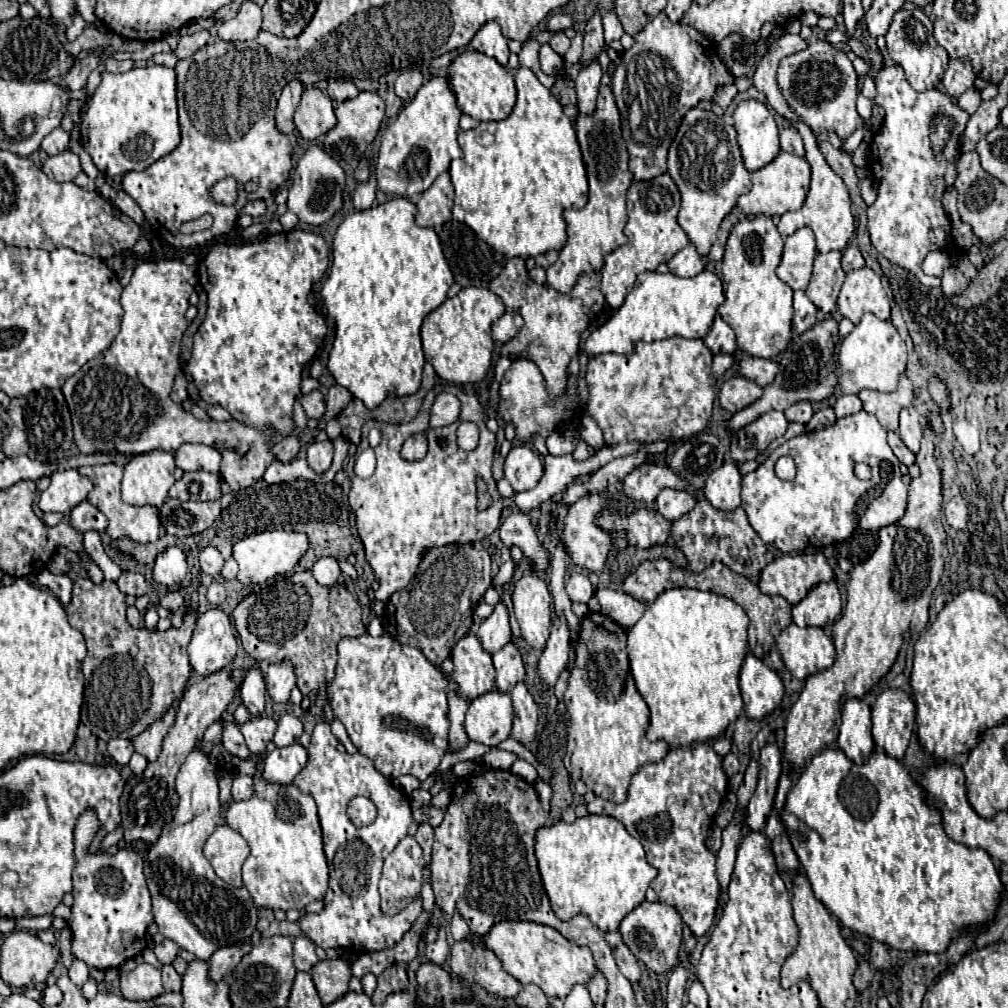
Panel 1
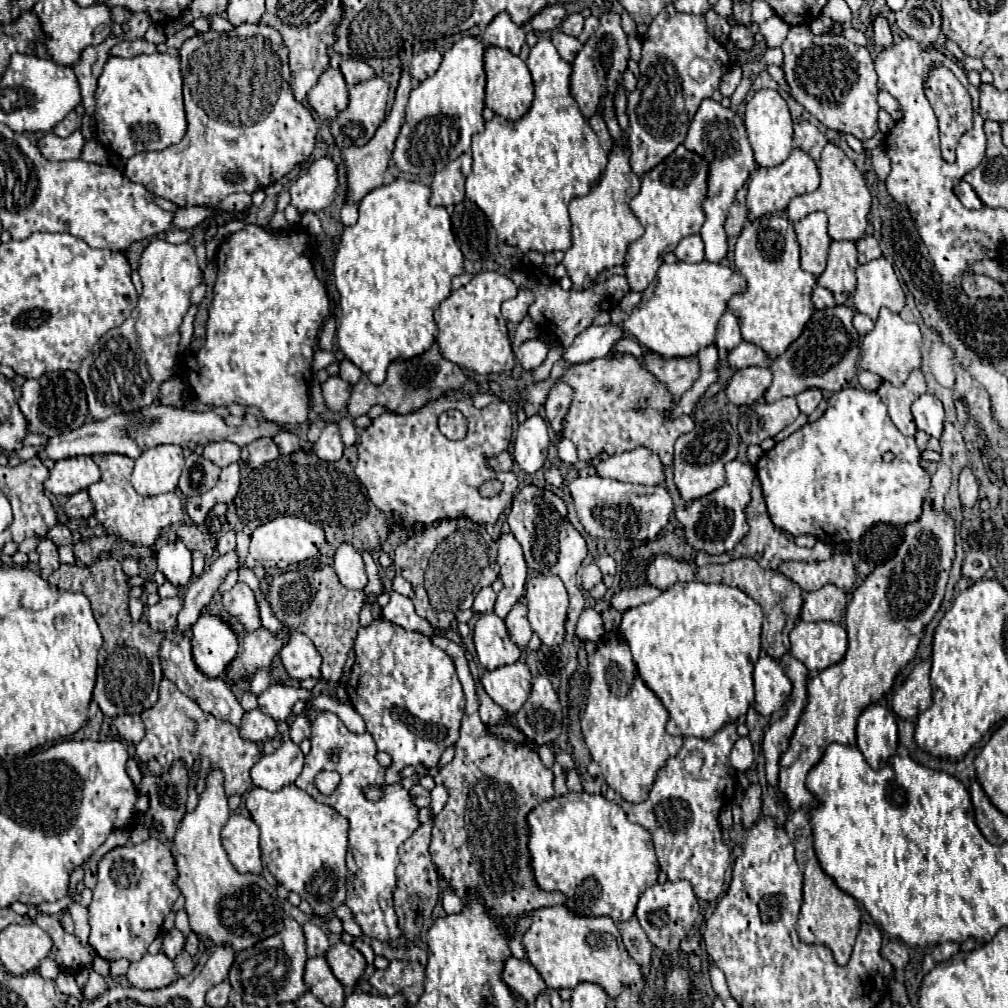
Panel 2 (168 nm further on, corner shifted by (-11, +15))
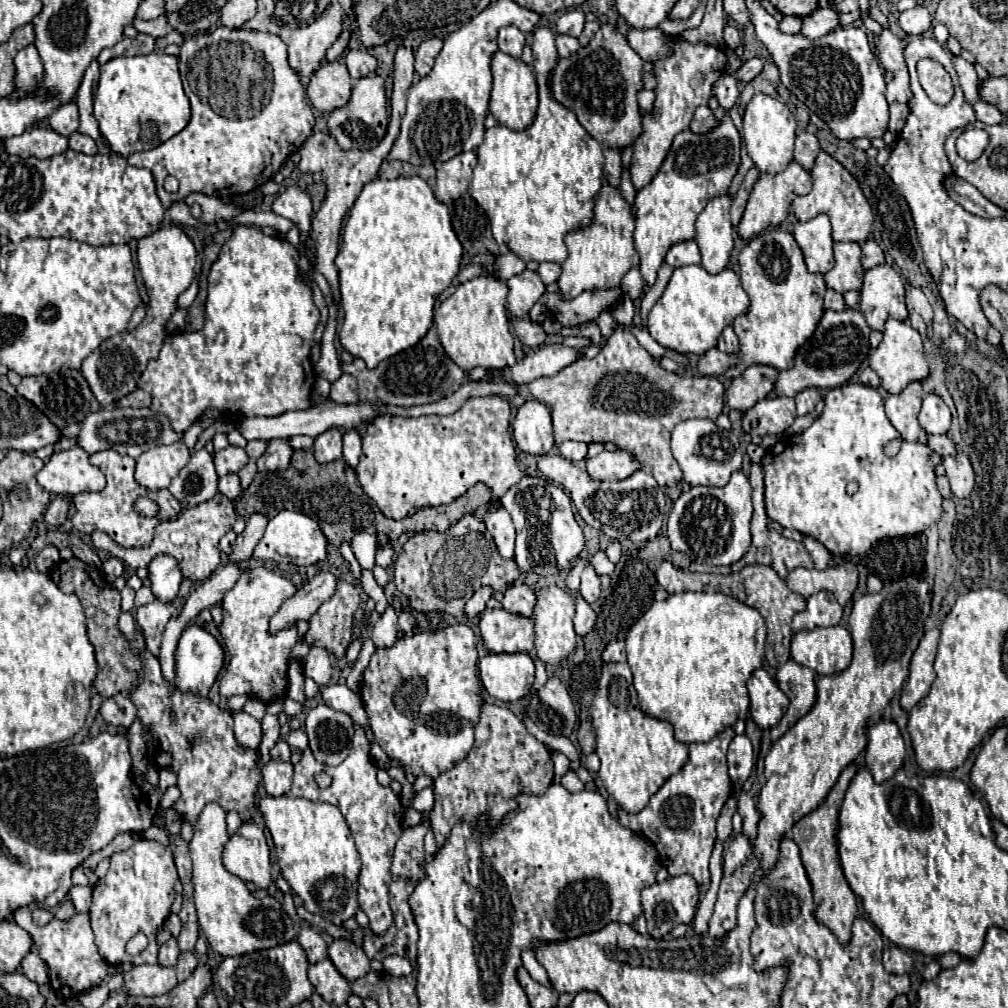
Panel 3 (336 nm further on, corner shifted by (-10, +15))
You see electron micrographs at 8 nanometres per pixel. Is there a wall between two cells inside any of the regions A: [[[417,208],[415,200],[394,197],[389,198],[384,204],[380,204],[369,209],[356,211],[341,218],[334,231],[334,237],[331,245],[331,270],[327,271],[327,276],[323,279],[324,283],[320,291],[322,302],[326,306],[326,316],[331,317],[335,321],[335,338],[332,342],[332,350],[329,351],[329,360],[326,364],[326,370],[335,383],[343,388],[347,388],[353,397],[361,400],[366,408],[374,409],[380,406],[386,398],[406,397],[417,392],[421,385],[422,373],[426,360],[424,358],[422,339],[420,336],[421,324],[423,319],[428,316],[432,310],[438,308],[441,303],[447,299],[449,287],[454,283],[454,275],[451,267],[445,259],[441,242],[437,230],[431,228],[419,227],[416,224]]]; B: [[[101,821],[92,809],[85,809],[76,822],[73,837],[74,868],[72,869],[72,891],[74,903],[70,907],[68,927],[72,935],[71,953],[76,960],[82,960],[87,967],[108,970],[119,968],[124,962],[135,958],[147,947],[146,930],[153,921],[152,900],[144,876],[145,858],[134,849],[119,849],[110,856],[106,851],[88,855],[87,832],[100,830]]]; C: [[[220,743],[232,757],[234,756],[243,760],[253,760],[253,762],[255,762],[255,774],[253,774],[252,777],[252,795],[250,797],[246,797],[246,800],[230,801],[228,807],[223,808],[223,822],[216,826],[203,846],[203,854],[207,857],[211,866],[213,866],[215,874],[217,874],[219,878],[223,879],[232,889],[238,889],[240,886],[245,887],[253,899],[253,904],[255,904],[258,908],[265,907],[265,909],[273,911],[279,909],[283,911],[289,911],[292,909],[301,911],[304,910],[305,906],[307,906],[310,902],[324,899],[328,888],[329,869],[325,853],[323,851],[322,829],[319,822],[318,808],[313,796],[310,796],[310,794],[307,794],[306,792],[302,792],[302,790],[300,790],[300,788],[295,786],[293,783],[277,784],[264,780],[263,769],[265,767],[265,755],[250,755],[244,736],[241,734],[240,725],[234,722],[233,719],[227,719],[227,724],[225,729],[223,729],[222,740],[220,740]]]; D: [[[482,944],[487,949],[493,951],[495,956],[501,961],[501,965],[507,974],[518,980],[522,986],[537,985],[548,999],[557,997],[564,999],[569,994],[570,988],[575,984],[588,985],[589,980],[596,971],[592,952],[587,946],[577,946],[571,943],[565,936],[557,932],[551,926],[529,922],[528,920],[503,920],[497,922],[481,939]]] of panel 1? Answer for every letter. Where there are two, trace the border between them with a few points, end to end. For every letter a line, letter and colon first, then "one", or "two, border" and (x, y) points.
A: one
B: one
C: two, border (223, 822), (234, 829), (245, 840), (249, 848), (248, 855), (241, 866), (242, 885)
D: one

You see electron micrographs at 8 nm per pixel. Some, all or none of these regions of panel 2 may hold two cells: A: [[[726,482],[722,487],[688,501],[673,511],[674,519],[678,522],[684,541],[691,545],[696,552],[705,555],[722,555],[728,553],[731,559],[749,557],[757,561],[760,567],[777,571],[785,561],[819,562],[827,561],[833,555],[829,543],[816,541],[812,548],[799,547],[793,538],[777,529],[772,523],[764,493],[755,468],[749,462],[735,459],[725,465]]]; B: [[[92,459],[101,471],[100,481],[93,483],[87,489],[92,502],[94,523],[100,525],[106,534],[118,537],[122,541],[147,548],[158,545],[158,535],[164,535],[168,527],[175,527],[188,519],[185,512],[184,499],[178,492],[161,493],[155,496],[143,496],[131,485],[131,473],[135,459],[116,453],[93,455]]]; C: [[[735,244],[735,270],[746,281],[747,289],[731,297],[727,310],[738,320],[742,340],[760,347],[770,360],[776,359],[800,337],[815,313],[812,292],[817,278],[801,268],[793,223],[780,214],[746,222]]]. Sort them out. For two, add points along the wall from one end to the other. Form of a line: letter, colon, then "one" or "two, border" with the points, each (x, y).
A: two, border (755, 474), (751, 481), (751, 498), (744, 509), (748, 526), (747, 534), (728, 554)
B: one
C: one

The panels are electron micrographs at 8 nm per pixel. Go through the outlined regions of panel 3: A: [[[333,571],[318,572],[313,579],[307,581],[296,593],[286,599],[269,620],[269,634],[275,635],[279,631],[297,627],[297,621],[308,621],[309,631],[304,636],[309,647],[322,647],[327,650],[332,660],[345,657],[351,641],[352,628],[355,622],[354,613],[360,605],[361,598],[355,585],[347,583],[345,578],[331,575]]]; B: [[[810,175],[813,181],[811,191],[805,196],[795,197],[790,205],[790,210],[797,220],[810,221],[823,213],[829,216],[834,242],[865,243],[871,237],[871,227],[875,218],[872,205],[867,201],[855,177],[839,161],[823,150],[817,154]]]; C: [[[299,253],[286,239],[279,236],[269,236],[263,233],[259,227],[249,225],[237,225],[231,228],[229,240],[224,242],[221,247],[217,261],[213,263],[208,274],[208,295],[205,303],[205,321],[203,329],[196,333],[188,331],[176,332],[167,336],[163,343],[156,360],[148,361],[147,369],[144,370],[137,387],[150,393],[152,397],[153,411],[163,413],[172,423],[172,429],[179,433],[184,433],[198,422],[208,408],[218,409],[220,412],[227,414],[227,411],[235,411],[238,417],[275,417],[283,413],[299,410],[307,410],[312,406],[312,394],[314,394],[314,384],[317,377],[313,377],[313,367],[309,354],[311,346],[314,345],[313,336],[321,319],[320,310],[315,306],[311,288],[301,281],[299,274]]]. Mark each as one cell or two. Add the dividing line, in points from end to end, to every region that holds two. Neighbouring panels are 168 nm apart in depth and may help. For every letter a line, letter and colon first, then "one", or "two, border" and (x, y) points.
A: two, border (339, 578), (335, 584), (334, 593), (316, 609), (308, 619), (308, 622)
B: one
C: one

